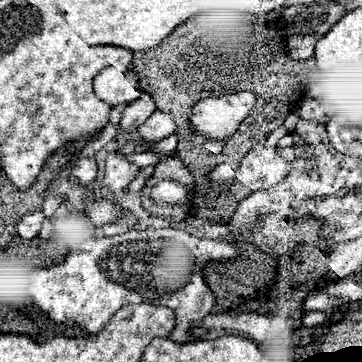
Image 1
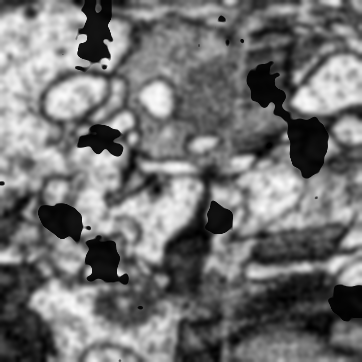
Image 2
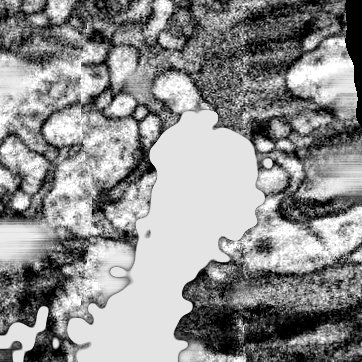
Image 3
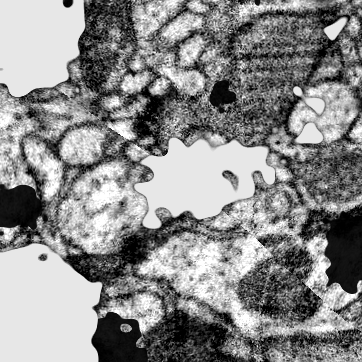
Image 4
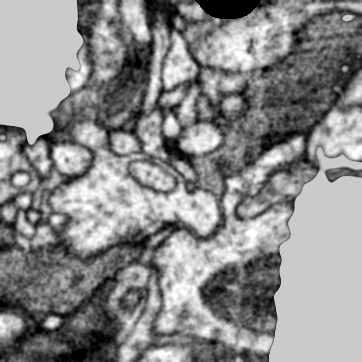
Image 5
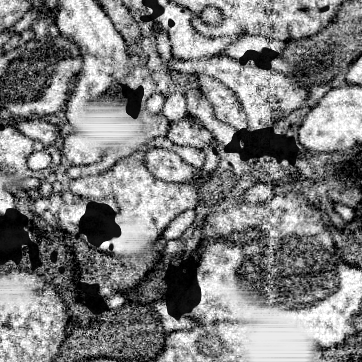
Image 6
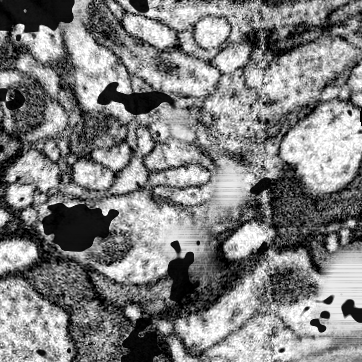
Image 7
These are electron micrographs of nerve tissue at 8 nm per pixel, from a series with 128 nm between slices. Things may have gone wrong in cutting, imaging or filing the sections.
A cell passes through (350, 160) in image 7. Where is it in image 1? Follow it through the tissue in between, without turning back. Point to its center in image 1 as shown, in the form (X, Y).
(359, 43)

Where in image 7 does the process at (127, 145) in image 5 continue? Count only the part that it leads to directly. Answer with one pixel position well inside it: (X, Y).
(114, 159)

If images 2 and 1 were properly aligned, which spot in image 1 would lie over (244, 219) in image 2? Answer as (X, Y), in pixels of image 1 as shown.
(278, 181)

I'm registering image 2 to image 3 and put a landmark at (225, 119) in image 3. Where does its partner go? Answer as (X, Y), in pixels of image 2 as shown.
(213, 147)

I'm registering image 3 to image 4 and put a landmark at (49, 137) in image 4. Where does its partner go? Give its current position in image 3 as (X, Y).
(29, 132)

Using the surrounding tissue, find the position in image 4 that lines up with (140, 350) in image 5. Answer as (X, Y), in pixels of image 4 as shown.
(170, 349)

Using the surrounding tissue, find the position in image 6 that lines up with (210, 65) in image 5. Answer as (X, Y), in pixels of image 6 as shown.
(225, 41)

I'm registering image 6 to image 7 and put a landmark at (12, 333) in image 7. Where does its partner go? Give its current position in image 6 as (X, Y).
(11, 311)

